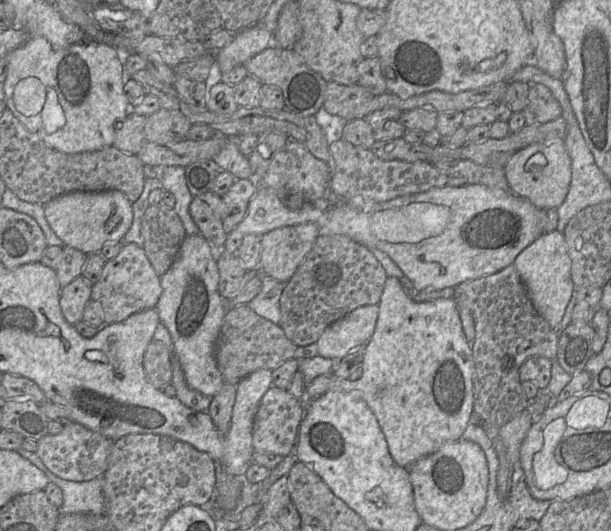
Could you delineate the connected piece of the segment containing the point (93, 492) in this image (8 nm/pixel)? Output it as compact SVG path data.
M23 449L16 450L22 457L43 471L49 482L56 484L63 493L63 504L59 508L60 515L90 513L105 513L105 498L103 493L103 477L89 481L69 481L54 475L41 461L36 452Z

